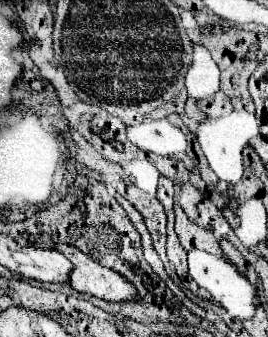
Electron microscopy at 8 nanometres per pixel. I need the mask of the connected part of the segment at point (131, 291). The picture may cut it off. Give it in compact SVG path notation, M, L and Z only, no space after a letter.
M56 244L54 250L64 254L72 262L70 286L74 290L92 294L108 302L122 302L136 298L136 288L126 278L122 278L118 272L110 268L100 266L98 262L82 254L82 250L68 244Z

